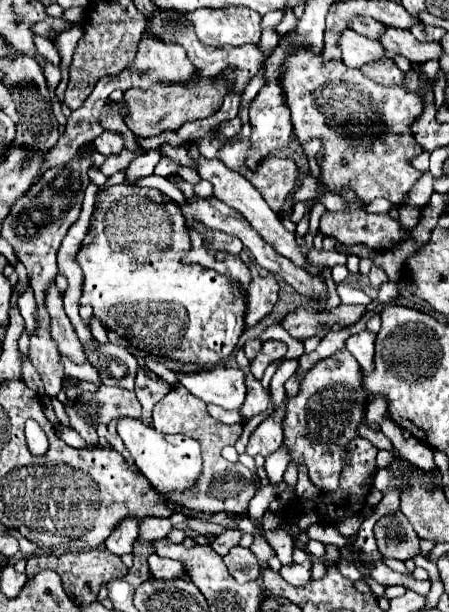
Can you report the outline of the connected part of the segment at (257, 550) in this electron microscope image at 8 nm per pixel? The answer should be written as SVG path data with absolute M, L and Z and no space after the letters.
M255 532L253 538L255 538L255 540L253 540L253 544L251 544L251 552L257 556L257 560L259 560L261 564L267 564L267 560L273 558L275 552L271 550L271 546L267 544L267 540L265 540L259 532Z

